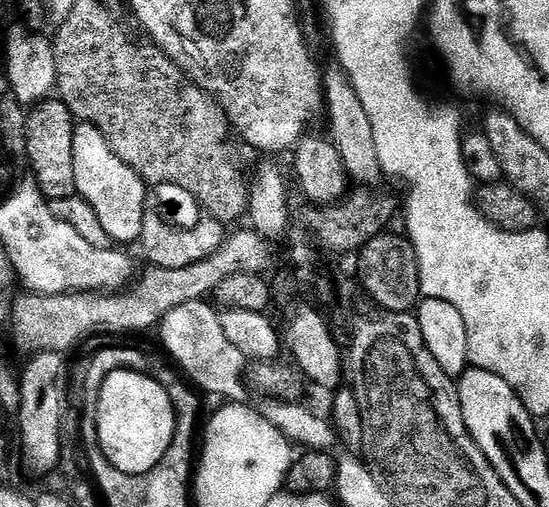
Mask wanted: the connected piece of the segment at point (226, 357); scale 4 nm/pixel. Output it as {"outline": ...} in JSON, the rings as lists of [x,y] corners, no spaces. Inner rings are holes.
{"outline":[[[190,301],[166,313],[166,317],[158,324],[160,339],[164,342],[165,349],[172,354],[173,361],[171,362],[201,392],[209,391],[212,395],[221,395],[224,401],[247,400],[244,399],[249,391],[246,386],[245,357],[241,351],[234,349],[230,337],[226,337],[217,308],[212,308],[210,304],[211,302],[208,301]],[[244,383],[246,388],[244,388]]]}

